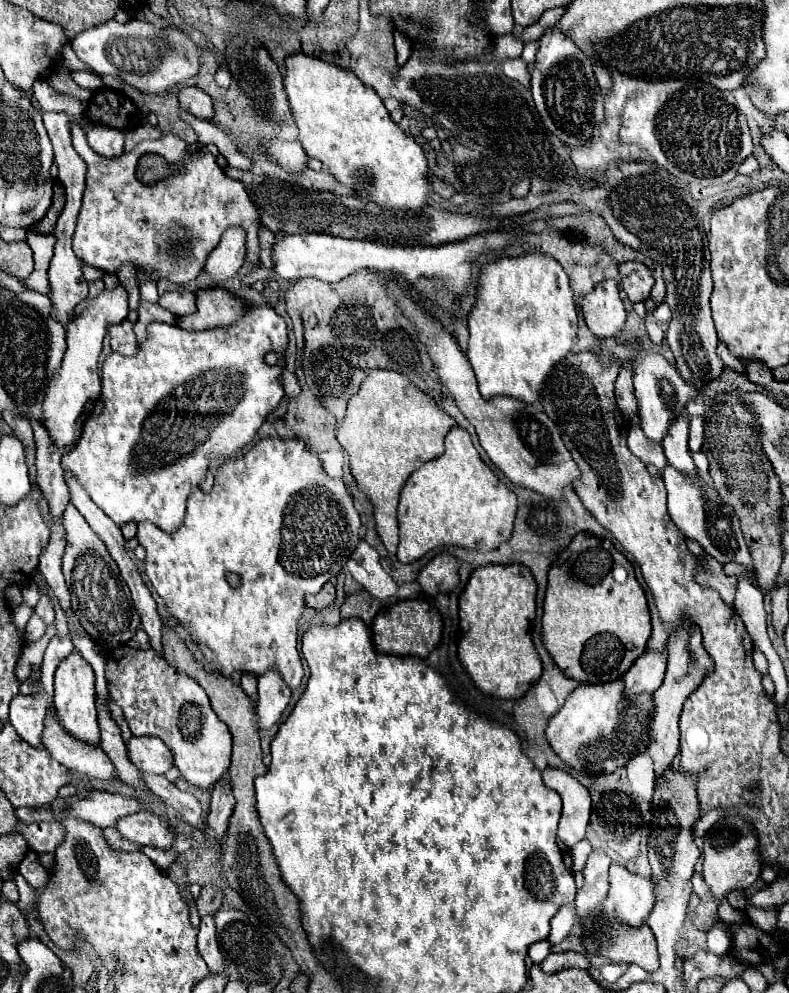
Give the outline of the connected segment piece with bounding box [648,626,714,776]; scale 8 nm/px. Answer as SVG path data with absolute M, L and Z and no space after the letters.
M678 626L670 638L668 638L668 668L662 686L654 692L654 702L656 702L656 716L652 722L652 732L650 732L650 758L654 760L654 770L656 776L660 776L674 760L678 754L678 718L684 700L702 684L702 678L706 678L708 672L714 670L714 662L704 652L700 630L696 626Z

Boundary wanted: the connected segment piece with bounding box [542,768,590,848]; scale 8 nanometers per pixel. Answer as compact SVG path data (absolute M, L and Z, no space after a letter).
M546 768L542 772L544 784L556 790L562 796L564 808L560 816L558 836L566 842L566 846L574 846L580 842L588 828L590 818L590 792L584 784L580 784L572 774L560 768Z

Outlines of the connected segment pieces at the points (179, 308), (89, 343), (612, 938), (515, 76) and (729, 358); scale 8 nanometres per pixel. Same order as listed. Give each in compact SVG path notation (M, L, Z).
M186 290L164 292L160 296L160 304L162 304L162 308L170 310L174 316L184 316L184 314L196 312L196 296L194 296L194 292L186 292Z
M118 284L112 290L104 290L100 292L96 298L92 298L88 302L88 306L84 308L84 312L80 316L74 316L72 322L66 326L66 352L60 364L60 370L56 370L44 402L42 402L42 426L46 428L52 444L56 448L66 448L76 444L78 436L80 436L80 428L78 428L78 418L84 410L84 404L88 400L96 400L102 392L102 382L100 382L100 374L98 374L98 356L102 350L102 340L104 334L108 330L108 326L118 324L126 318L128 310L126 310L126 288L124 284Z
M596 910L588 922L578 922L582 930L582 946L588 956L602 956L612 962L630 962L638 964L644 970L656 970L658 968L658 950L656 950L656 938L646 922L636 926L632 930L630 926L616 926L616 922L604 922L604 910Z
M522 58L504 60L504 62L500 64L500 68L502 68L502 72L504 72L508 78L520 82L524 88L530 88L530 72L528 72L528 66L526 66L526 62L524 62Z
M720 342L718 344L718 354L720 354L720 358L722 358L722 362L730 368L730 370L734 370L734 372L738 372L738 374L742 374L744 372L744 366L742 366L742 362L736 358L736 356L732 356L730 352L728 352L728 348Z

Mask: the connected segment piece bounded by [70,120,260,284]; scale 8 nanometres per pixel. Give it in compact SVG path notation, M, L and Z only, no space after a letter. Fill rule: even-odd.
M74 120L70 122L70 134L74 150L88 164L82 208L72 244L82 262L116 274L118 268L130 260L136 268L162 272L164 278L174 284L188 284L204 268L222 232L228 226L244 226L248 230L248 262L254 266L258 264L258 212L242 182L228 178L210 152L202 156L188 154L184 140L174 134L162 134L154 142L140 142L132 152L120 154L120 158L104 158L88 146L86 132ZM144 154L164 156L170 164L180 168L178 174L144 184L136 178L138 160Z

